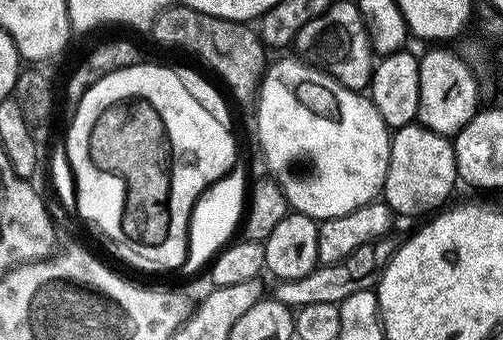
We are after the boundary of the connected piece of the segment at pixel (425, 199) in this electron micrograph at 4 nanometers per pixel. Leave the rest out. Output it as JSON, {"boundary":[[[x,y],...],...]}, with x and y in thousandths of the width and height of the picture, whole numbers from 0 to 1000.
{"boundary":[[[831,362],[783,382],[773,491],[757,559],[759,588],[767,591],[779,629],[841,641],[863,629],[899,588],[897,565],[911,532],[905,432],[883,394],[865,391]]]}

